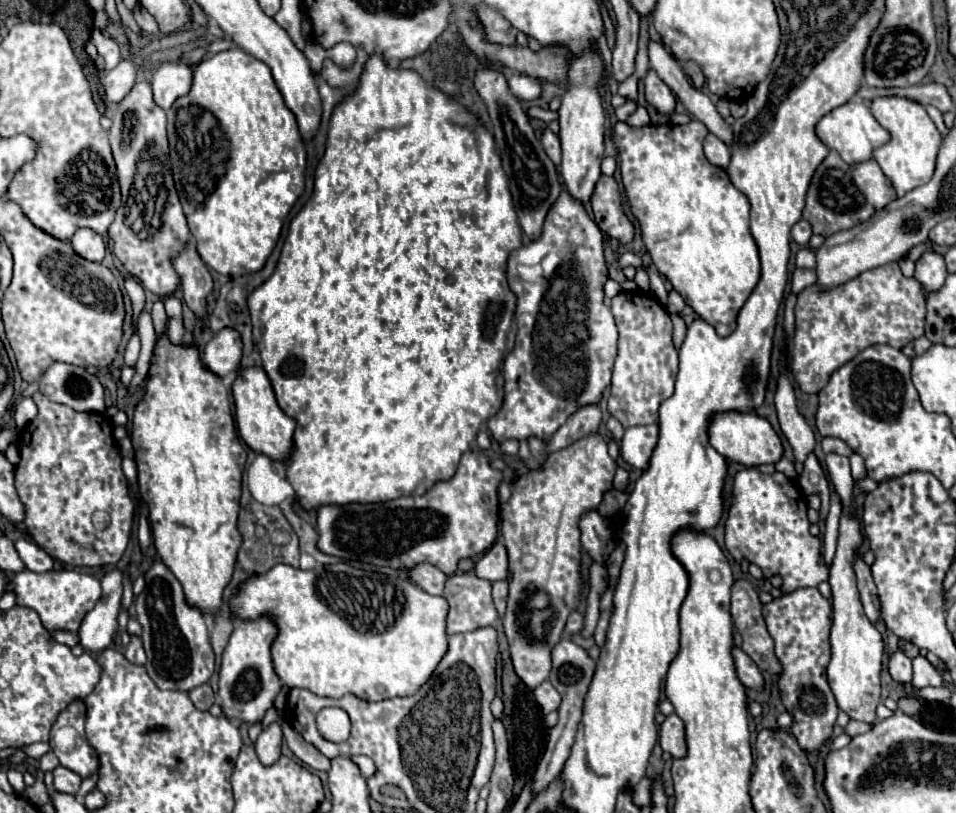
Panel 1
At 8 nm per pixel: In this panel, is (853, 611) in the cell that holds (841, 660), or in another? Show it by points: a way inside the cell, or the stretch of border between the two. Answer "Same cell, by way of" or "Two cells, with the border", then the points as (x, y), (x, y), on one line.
Same cell, by way of (840, 652), (844, 646)

